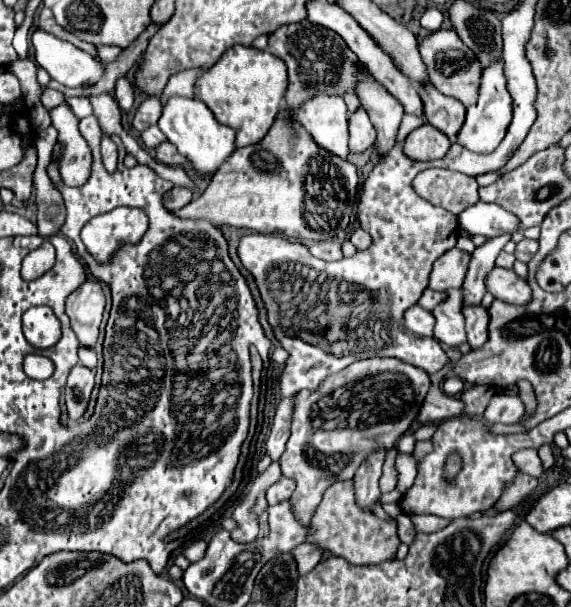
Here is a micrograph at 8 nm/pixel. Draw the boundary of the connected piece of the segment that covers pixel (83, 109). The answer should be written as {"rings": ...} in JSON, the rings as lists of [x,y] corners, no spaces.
{"rings":[[[68,98],[66,100],[68,102],[68,106],[72,108],[72,114],[78,118],[78,120],[82,120],[84,116],[90,116],[92,114],[92,106],[90,106],[90,100],[88,98]]]}

